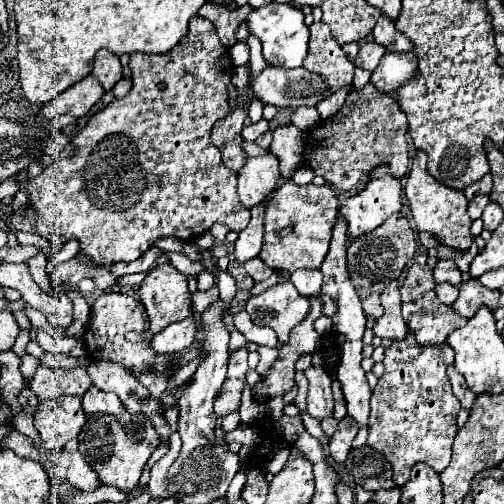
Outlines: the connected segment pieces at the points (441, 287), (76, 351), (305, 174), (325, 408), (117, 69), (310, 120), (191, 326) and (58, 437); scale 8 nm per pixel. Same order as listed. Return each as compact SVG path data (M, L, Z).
M451 283L435 285L435 293L437 293L437 299L445 305L453 305L455 299L457 299L457 287L453 287Z
M37 329L37 339L35 339L45 351L49 353L63 353L71 357L85 357L85 345L79 339L53 339L45 329Z
M305 165L299 167L292 177L293 181L298 185L307 185L312 182L313 178L313 171Z
M311 367L305 371L309 379L309 395L307 395L307 413L315 419L329 417L333 413L333 393L331 379L325 367Z
M101 49L97 51L95 55L95 61L93 61L93 75L101 81L103 89L109 91L119 79L121 79L121 63L119 63L119 57Z
M299 107L291 117L291 123L305 133L311 133L319 125L319 121L321 121L321 115L317 115L315 107Z
M187 317L159 331L151 339L151 349L153 353L161 353L161 355L181 353L195 341L195 333L197 333L197 321L193 317Z
M59 397L41 401L33 415L35 429L41 437L41 445L47 451L61 449L69 439L75 439L85 423L81 409L81 397Z

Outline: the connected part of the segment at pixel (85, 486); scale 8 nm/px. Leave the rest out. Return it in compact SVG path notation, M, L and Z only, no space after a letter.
M61 451L55 459L55 471L61 481L73 483L83 491L93 491L99 485L95 471L87 465L87 461L77 451L75 453Z

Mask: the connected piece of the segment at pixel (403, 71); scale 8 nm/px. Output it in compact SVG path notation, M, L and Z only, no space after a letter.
M387 51L371 75L371 83L381 93L397 93L399 87L409 83L417 73L417 57L413 51L409 53L391 53Z

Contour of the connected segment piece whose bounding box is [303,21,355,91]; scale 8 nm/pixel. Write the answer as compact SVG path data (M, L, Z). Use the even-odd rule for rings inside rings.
M319 21L319 23L313 23L309 29L311 29L309 53L303 67L329 77L329 85L333 91L351 83L355 65L347 59L341 45L333 41L329 27L323 21Z

